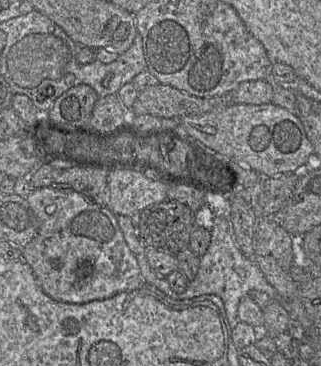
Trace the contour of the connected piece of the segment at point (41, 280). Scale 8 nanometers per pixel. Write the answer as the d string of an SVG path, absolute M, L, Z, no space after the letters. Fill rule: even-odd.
M53 186L32 189L26 200L39 221L39 229L36 236L21 249L21 259L32 268L38 284L49 297L59 302L83 304L92 300L110 298L118 293L133 290L142 284L143 278L137 259L125 242L118 225L117 215L107 206L98 205L71 188ZM54 258L62 259L63 262L59 268L52 266L51 262ZM84 261L90 261L93 272L90 276L79 279L77 268Z

